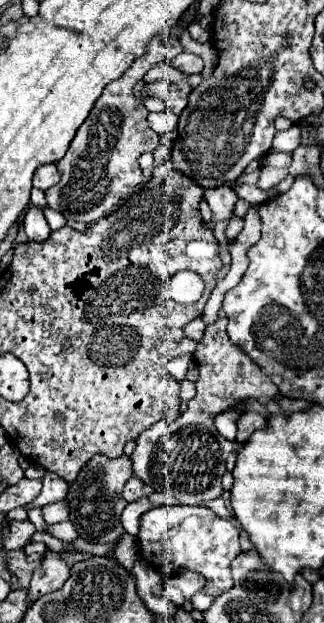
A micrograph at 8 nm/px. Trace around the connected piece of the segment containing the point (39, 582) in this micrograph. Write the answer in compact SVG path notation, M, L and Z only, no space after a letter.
M46 549L44 557L42 557L42 565L36 567L34 575L32 575L32 583L28 589L30 603L46 593L60 589L66 583L68 575L70 575L70 567L66 565L66 561L62 561L60 553Z

